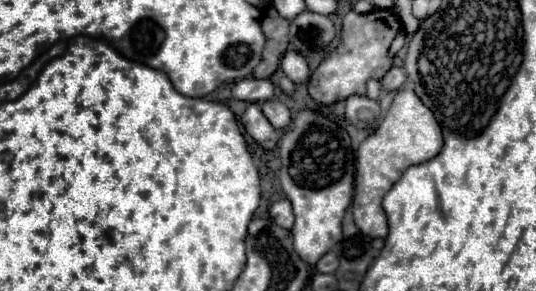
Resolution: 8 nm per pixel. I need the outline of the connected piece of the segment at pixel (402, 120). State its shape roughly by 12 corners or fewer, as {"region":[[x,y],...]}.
{"region":[[400,90],[360,144],[356,224],[386,238],[384,194],[442,150],[434,114]]}

